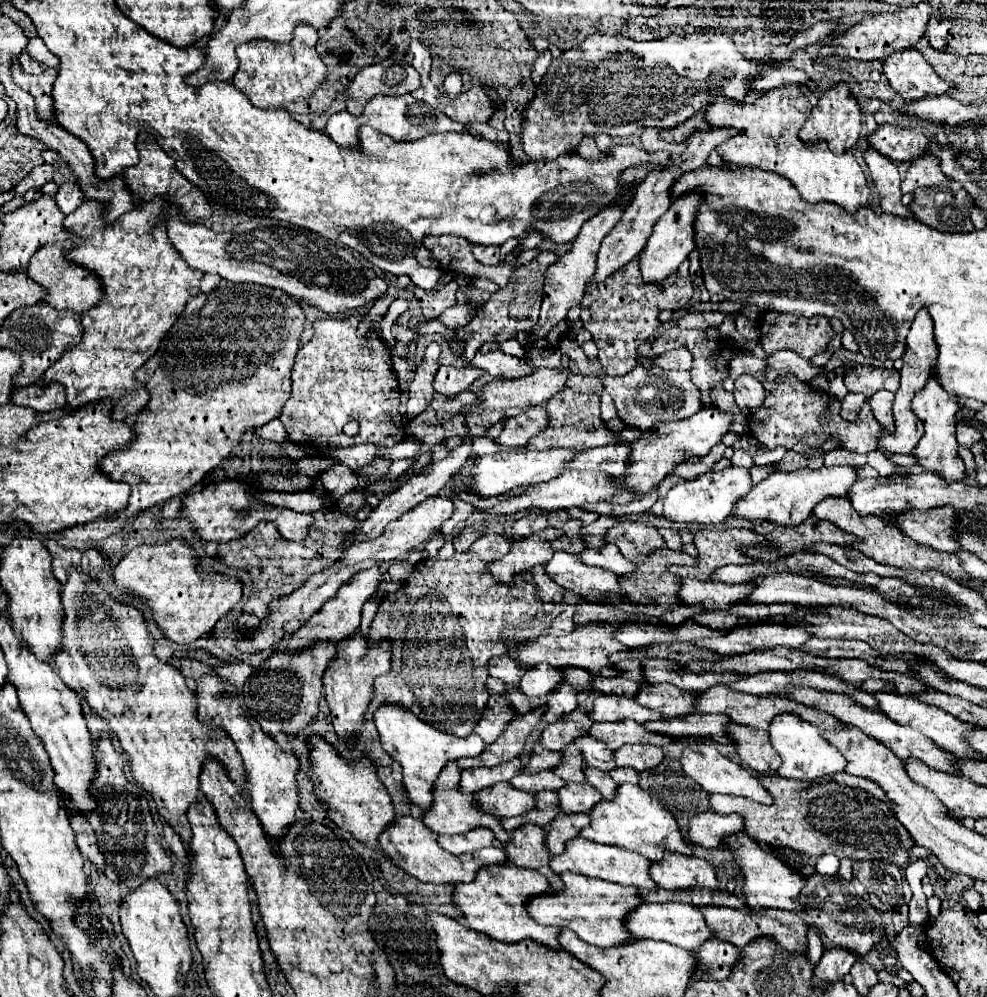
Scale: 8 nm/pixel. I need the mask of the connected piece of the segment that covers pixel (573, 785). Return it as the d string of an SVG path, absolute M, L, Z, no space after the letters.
M567 782L565 788L559 790L561 812L589 812L601 798L597 788L591 788L587 782Z

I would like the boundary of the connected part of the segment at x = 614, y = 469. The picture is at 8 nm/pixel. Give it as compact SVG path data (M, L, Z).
M607 444L601 448L589 448L579 452L567 468L575 470L603 470L613 476L625 476L625 464L629 464L631 444Z

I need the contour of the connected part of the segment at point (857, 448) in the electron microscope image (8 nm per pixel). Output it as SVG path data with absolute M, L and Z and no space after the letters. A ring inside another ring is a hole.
M783 376L775 382L769 382L765 386L767 398L763 406L747 418L749 434L763 446L763 448L775 448L785 446L787 450L795 450L797 454L803 454L805 458L823 456L837 448L835 438L839 446L845 446L847 450L859 454L867 454L877 448L877 436L881 436L883 428L881 424L875 424L875 416L871 414L869 406L865 404L861 414L857 416L857 422L847 422L840 416L841 402L831 398L827 392L817 392L809 388L805 382L797 380L795 376Z

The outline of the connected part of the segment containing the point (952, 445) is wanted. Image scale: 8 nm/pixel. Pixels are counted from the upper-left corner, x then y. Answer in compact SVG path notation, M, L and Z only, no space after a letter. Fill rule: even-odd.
M931 376L927 380L925 388L921 392L917 392L911 406L913 406L913 412L917 414L917 418L925 426L925 434L915 448L915 456L919 458L919 464L925 466L927 470L935 470L947 482L961 480L965 476L965 466L959 456L959 446L957 446L957 438L955 438L955 430L957 430L955 414L959 410L957 396L951 396L949 392L945 392L945 388L941 388L941 382L935 376Z

